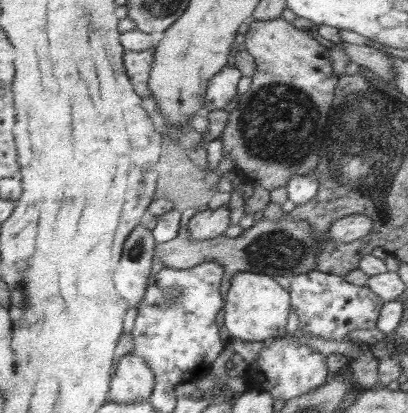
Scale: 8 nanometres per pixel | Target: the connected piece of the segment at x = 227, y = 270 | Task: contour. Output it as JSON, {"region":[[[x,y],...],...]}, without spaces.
{"region":[[[289,214],[276,224],[263,217],[236,239],[230,239],[223,234],[213,239],[194,242],[189,239],[187,227],[182,226],[179,227],[178,236],[174,237],[174,240],[155,245],[153,261],[160,261],[166,269],[190,269],[205,261],[220,264],[224,275],[220,281],[220,295],[225,305],[230,281],[238,272],[246,271],[270,277],[282,275],[290,278],[316,269],[315,258],[319,244],[311,229],[312,227],[305,222],[294,222]]]}

